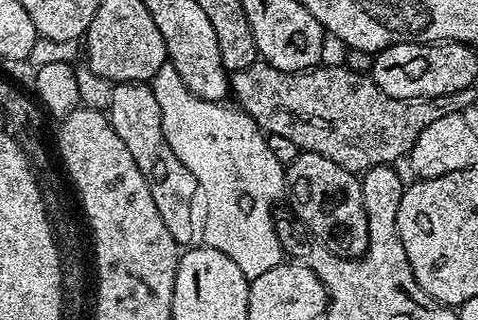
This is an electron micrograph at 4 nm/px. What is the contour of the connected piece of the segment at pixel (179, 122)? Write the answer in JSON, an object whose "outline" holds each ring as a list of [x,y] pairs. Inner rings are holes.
{"outline":[[[166,61],[155,73],[151,80],[151,86],[155,93],[155,101],[159,101],[159,109],[163,113],[163,137],[167,145],[191,169],[197,184],[201,186],[200,198],[205,199],[205,227],[203,223],[203,243],[211,249],[219,249],[219,253],[227,253],[239,269],[250,277],[259,273],[267,273],[267,269],[275,269],[275,265],[283,262],[281,255],[281,239],[277,236],[277,227],[273,224],[273,206],[282,202],[286,194],[285,168],[286,164],[281,163],[271,153],[268,138],[259,130],[247,112],[231,107],[224,102],[212,103],[197,99],[187,85],[175,73],[175,65]]]}

